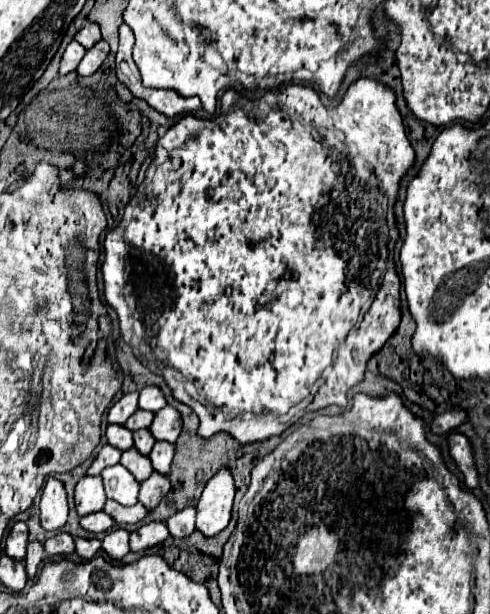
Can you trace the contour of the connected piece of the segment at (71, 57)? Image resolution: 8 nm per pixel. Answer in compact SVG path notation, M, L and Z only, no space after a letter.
M72 40L72 42L68 44L64 56L62 56L62 62L60 62L60 74L70 74L70 72L74 72L74 70L78 68L78 64L80 64L84 52L86 52L86 50L84 50L76 40Z

